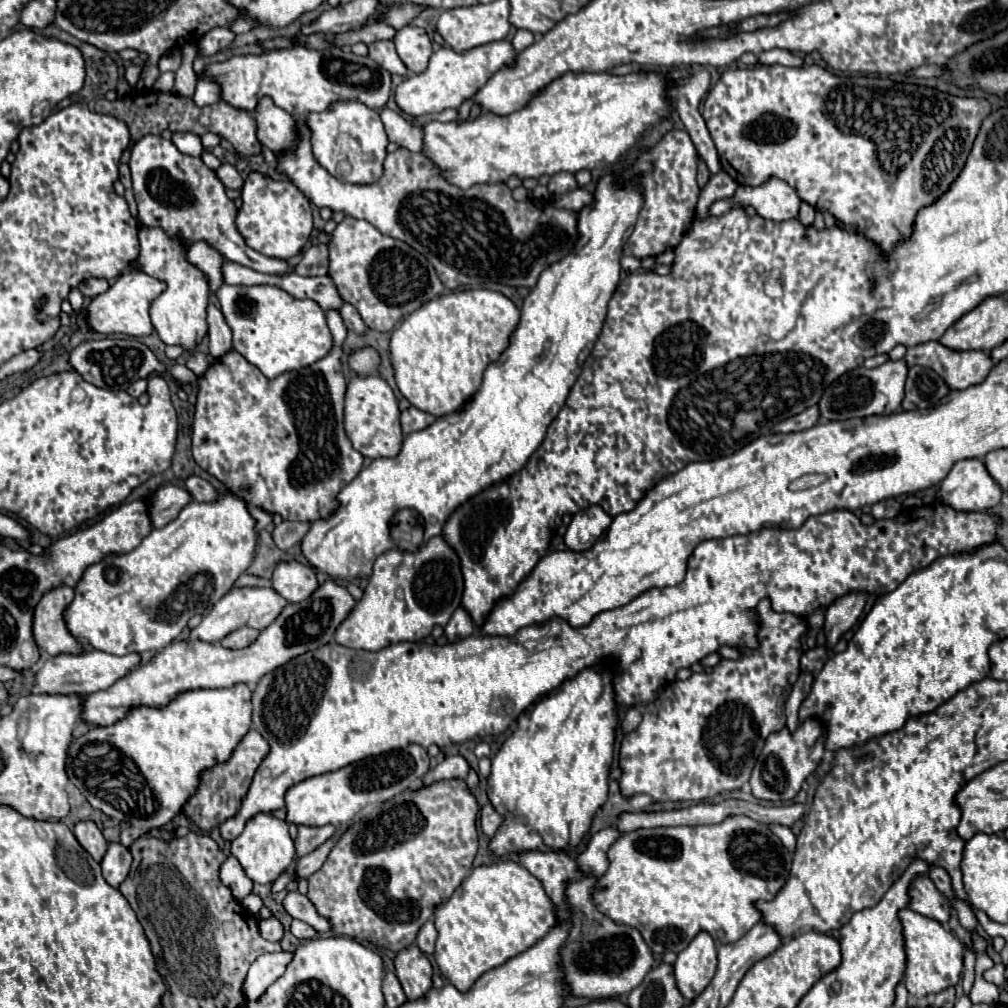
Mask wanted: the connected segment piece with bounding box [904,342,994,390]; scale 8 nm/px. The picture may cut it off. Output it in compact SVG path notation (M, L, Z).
M924 342L908 348L904 362L908 366L930 366L950 390L966 390L976 386L990 374L994 362L982 350L954 352L944 348L940 342Z

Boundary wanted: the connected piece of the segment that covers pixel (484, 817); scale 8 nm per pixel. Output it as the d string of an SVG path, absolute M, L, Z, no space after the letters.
M486 804L486 806L480 808L480 828L482 828L482 832L484 832L488 838L492 838L492 836L496 834L500 822L502 822L502 816L496 814L490 804Z

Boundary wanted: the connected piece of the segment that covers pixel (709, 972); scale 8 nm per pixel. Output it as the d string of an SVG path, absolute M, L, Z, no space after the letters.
M700 932L686 950L682 950L674 964L674 976L680 994L690 1002L710 984L716 970L716 946L714 940Z

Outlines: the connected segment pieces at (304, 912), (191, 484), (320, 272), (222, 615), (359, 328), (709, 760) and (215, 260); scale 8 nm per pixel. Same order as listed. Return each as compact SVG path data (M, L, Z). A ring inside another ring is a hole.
M292 890L292 892L286 894L286 898L284 898L284 910L286 910L292 918L298 918L298 920L310 924L310 926L312 926L314 930L318 930L318 932L328 932L328 930L330 930L328 920L322 918L322 916L316 912L314 904L312 904L304 894L300 894L298 890Z
M188 476L188 478L184 480L184 486L186 486L186 490L190 492L190 496L192 496L194 500L198 500L198 502L210 502L210 500L216 498L216 490L212 488L212 484L206 482L206 480L200 478L200 476Z
M316 244L310 246L308 250L302 252L300 264L294 268L296 274L302 276L326 276L328 274L328 246L326 244Z
M232 588L218 604L214 604L214 608L210 610L210 614L206 614L202 618L202 622L190 630L188 640L202 640L202 642L210 642L216 644L222 638L226 638L226 634L234 632L236 628L242 626L250 626L256 630L264 630L266 626L270 626L278 614L282 612L282 608L288 602L274 590L274 588Z
M342 304L340 306L340 316L342 316L342 320L344 320L344 324L346 324L346 328L348 330L354 330L354 332L364 332L364 328L366 328L366 324L362 322L362 318L360 318L360 314L356 312L356 308L354 306L350 306L350 304Z
M762 600L756 606L756 612L760 616L760 646L756 650L746 650L738 660L722 660L710 674L694 674L688 680L676 680L658 696L658 700L642 708L640 726L626 734L620 744L622 776L618 782L622 796L630 798L636 794L648 794L654 802L700 802L722 792L738 790L750 780L752 766L764 740L786 726L784 700L788 698L792 684L798 680L802 636L806 634L804 618L772 612L768 600Z
M192 242L190 246L186 246L186 260L196 268L200 268L210 278L212 292L222 284L220 266L224 258L212 246L208 246L206 242Z

